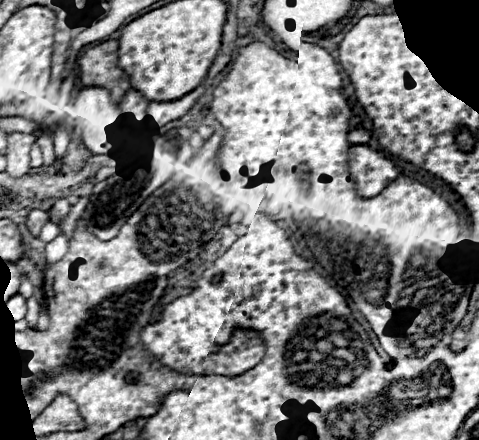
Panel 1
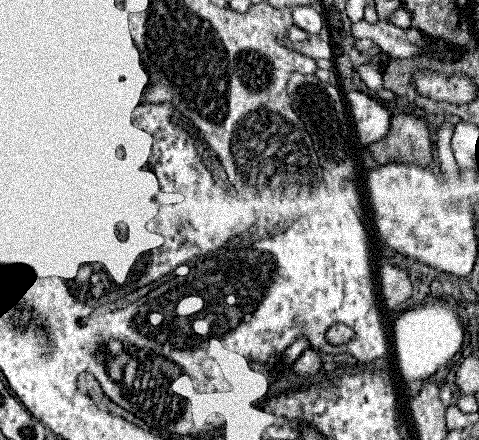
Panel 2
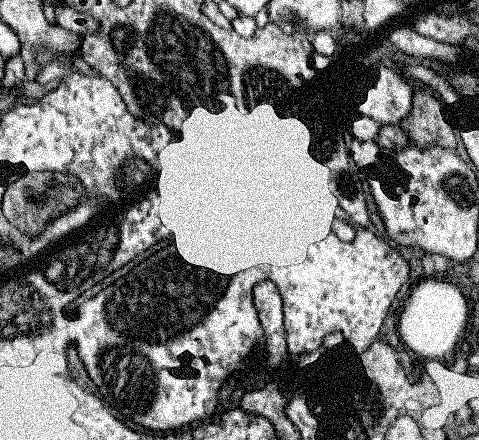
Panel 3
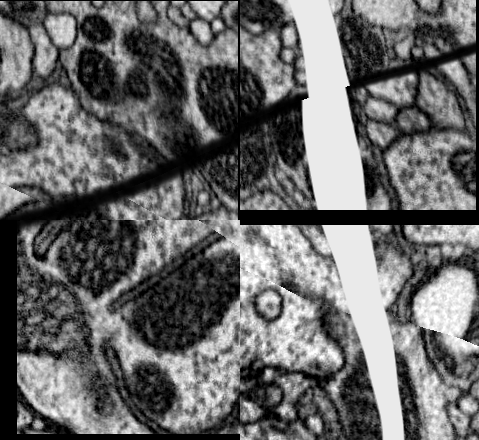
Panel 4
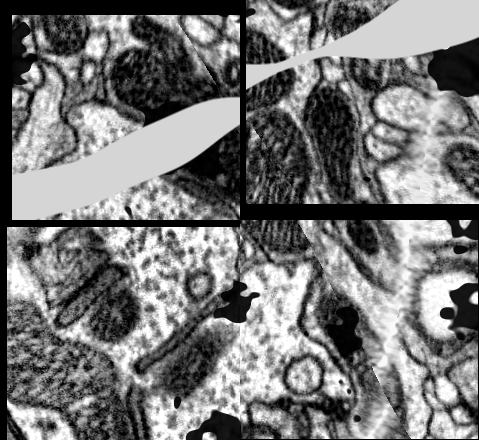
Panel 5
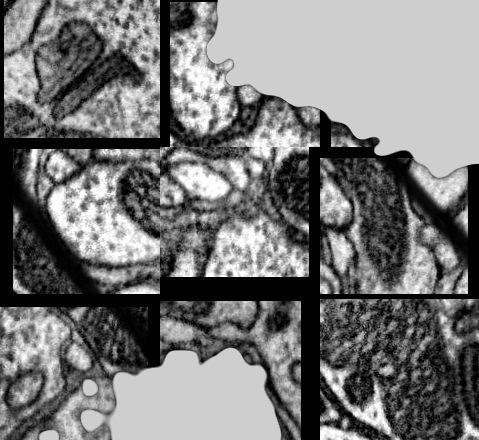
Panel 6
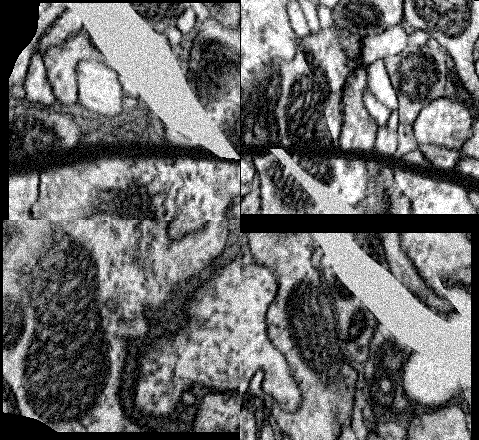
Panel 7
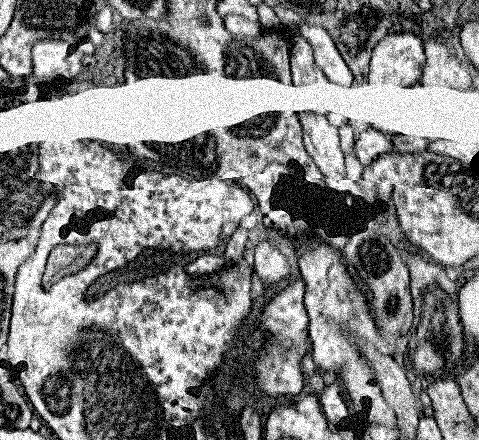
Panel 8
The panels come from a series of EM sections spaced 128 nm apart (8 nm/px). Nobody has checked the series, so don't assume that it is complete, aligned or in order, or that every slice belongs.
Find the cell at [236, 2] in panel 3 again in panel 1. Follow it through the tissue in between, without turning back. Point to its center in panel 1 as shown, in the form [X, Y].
[16, 308]

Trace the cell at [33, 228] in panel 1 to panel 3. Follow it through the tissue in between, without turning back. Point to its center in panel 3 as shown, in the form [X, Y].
[322, 42]

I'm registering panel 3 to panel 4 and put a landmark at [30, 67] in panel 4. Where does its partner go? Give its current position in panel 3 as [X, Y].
[56, 66]

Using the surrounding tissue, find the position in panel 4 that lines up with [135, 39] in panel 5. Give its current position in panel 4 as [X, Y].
[100, 38]

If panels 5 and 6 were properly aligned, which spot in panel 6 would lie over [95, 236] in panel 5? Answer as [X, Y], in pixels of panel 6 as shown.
[83, 24]

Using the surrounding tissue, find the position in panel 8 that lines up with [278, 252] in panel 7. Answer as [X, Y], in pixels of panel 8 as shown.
[300, 235]

